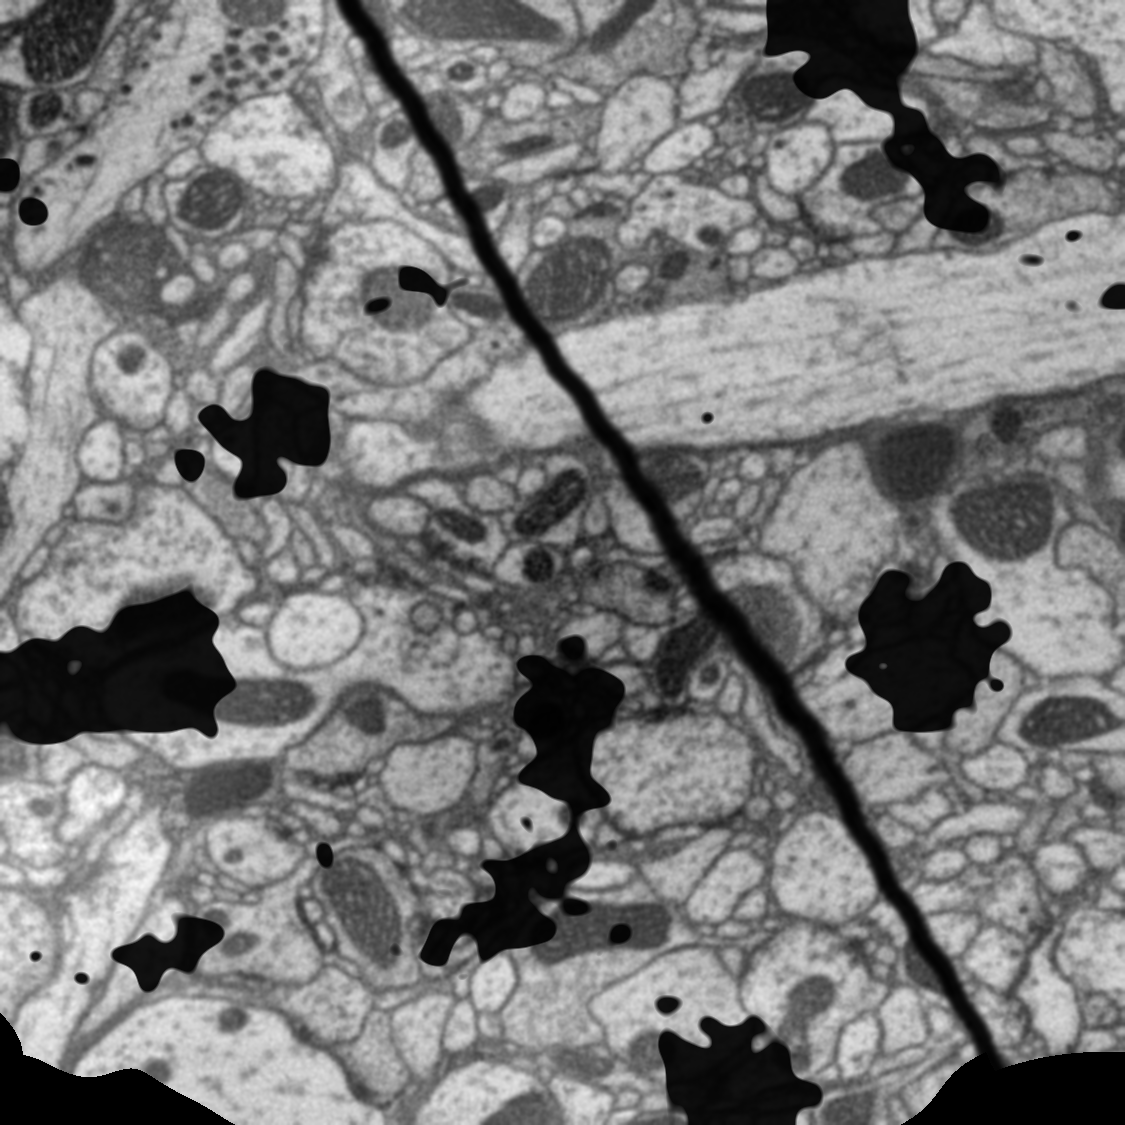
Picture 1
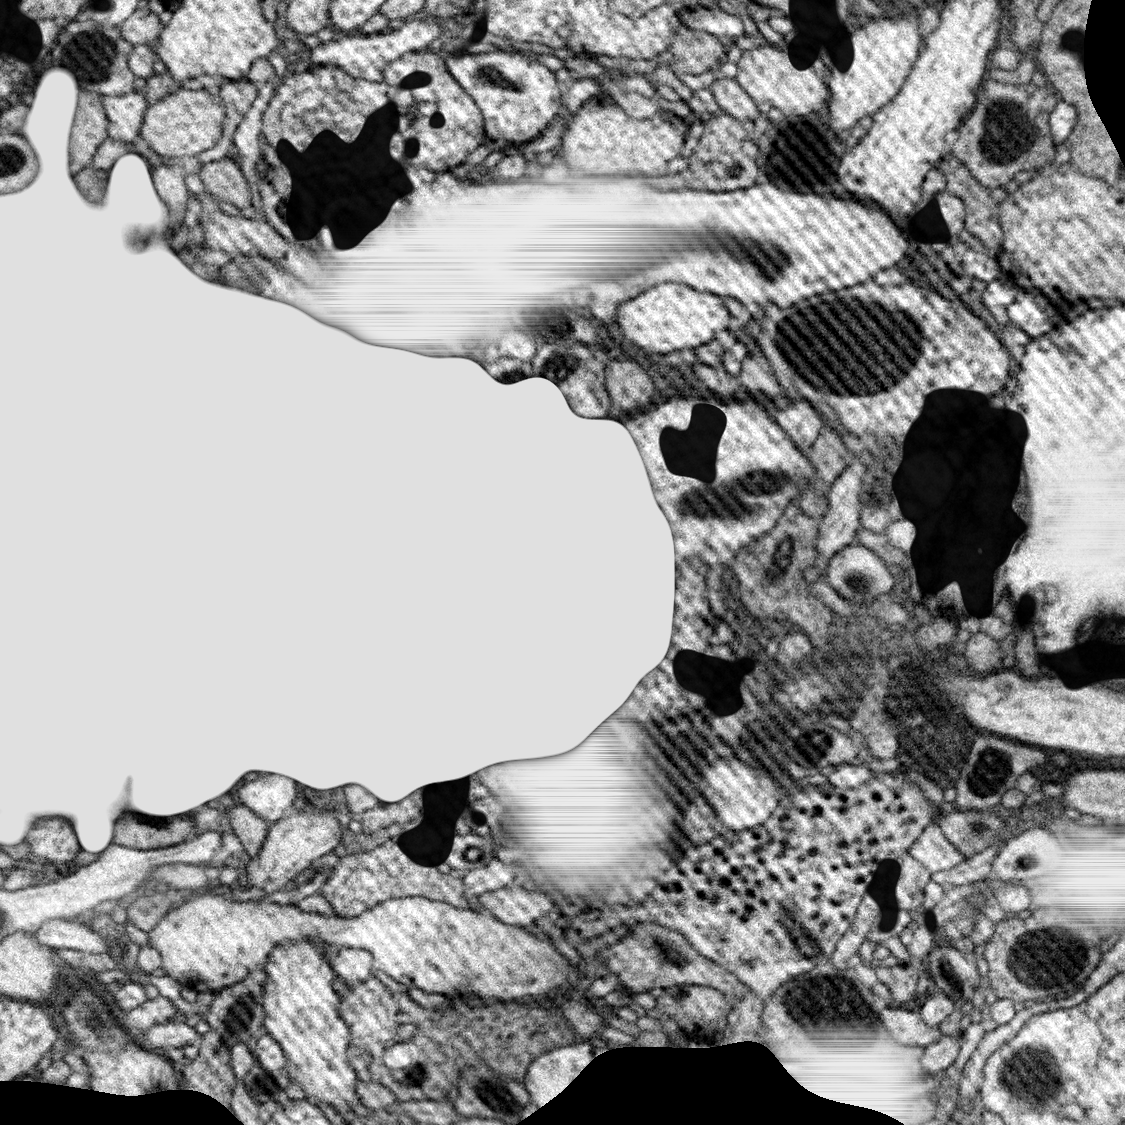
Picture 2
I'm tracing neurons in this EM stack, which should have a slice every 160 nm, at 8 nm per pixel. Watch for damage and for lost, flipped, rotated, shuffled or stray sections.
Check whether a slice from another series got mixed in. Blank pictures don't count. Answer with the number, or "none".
none

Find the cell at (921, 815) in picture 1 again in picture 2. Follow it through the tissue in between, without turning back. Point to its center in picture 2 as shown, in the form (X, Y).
(128, 115)

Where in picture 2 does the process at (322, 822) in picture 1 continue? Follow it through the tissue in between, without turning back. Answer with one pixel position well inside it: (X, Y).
(731, 99)

